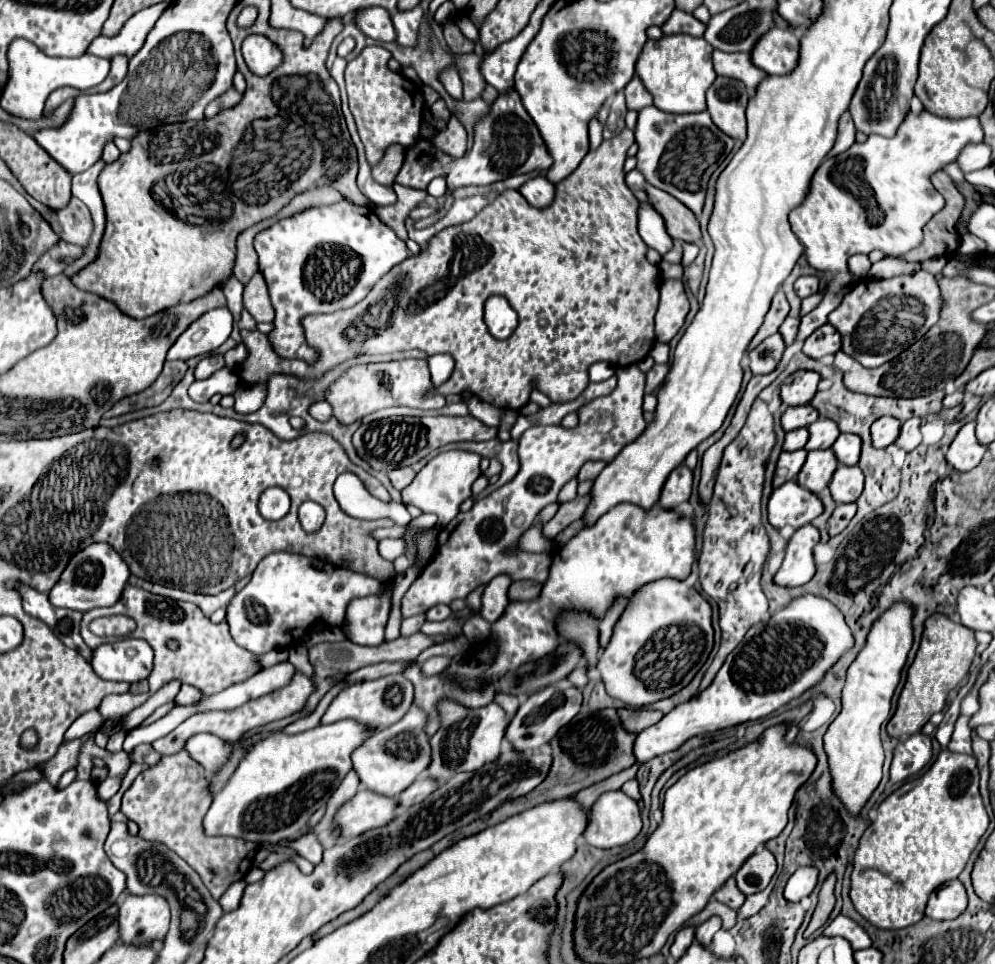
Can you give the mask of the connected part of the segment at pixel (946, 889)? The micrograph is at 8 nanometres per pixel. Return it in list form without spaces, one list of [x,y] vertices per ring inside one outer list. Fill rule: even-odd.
[[[953,879],[943,883],[929,899],[929,909],[925,915],[931,919],[955,919],[967,907],[967,893],[961,881]]]

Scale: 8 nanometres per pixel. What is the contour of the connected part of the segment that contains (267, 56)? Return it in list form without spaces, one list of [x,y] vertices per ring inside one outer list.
[[[249,35],[243,41],[243,57],[255,75],[271,73],[283,59],[281,51],[263,35]]]

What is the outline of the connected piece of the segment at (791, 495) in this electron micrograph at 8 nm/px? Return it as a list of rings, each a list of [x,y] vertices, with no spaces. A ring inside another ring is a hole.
[[[787,481],[781,487],[773,489],[767,503],[769,523],[775,529],[791,525],[795,529],[811,523],[819,513],[823,513],[823,505],[817,495],[801,487],[797,481]]]

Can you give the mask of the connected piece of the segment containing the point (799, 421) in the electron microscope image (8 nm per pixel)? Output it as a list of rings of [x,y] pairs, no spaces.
[[[811,405],[787,407],[785,413],[781,415],[781,425],[785,431],[793,431],[793,429],[809,427],[817,419],[819,419],[819,413],[817,413],[817,409],[811,409]]]

